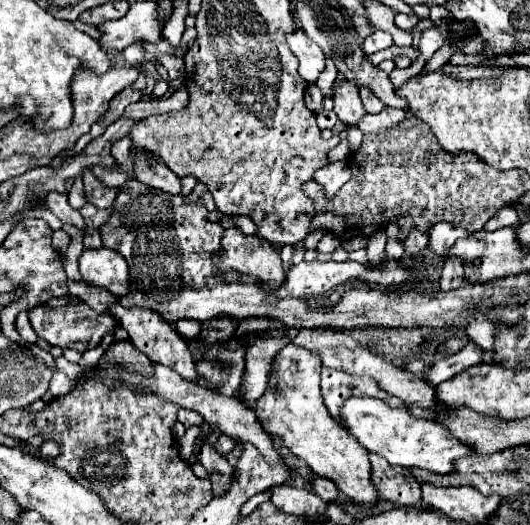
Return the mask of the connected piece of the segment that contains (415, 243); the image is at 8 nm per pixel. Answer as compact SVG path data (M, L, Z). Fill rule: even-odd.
M411 229L409 237L405 239L405 249L407 249L407 257L415 257L415 255L421 255L421 249L425 249L425 243L427 243L427 233L421 233L417 229Z

